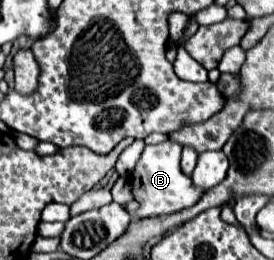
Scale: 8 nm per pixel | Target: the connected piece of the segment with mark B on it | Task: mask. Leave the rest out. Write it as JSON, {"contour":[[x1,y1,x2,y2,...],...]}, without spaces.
{"contour":[[163,141,159,145,145,147,137,167,131,173,133,197,139,201,137,217,169,215,169,213,181,211,185,207,191,207,195,203,195,199,203,195,203,191,197,191,197,187,193,187,191,179,181,173,179,159,181,159,181,147,173,141]]}

